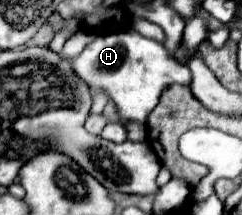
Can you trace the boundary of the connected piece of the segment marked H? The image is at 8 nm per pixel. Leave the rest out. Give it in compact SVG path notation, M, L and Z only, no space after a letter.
M133 28L111 32L111 34L99 34L93 42L85 46L85 50L71 62L75 74L91 88L91 92L105 92L109 100L115 104L119 122L107 124L101 130L101 138L121 144L127 140L125 126L129 122L145 124L151 110L157 106L159 96L165 86L181 84L191 86L191 70L187 66L181 66L175 58L167 54L161 42L143 38Z

